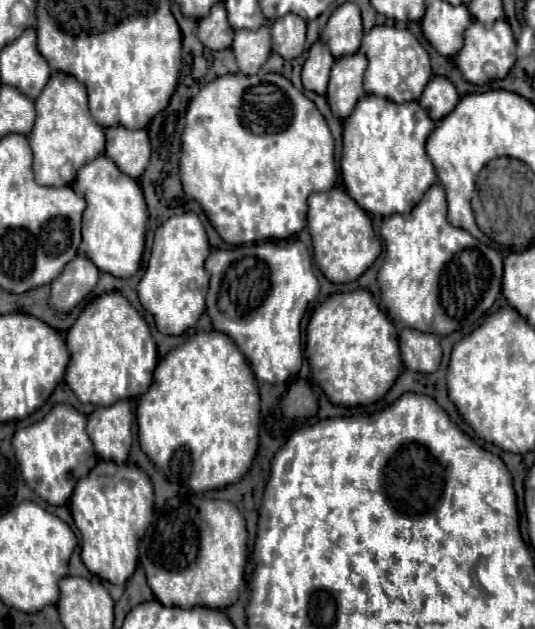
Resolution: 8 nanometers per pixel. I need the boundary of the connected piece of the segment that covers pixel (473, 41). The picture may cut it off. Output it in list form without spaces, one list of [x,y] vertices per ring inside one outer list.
[[[504,18],[494,22],[492,26],[482,26],[480,22],[472,22],[470,28],[464,34],[464,46],[456,54],[456,66],[462,72],[462,76],[472,84],[486,84],[490,80],[500,80],[508,74],[508,70],[516,62],[514,54],[514,34]]]

